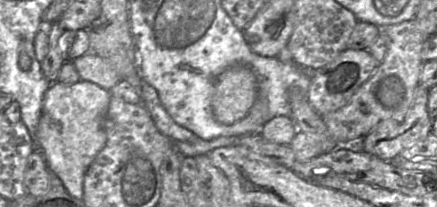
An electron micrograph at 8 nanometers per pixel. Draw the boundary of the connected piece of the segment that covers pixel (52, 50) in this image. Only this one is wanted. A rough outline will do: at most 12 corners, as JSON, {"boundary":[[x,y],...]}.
{"boundary":[[59,22],[48,29],[48,52],[41,63],[53,83],[68,60],[66,30]]}

